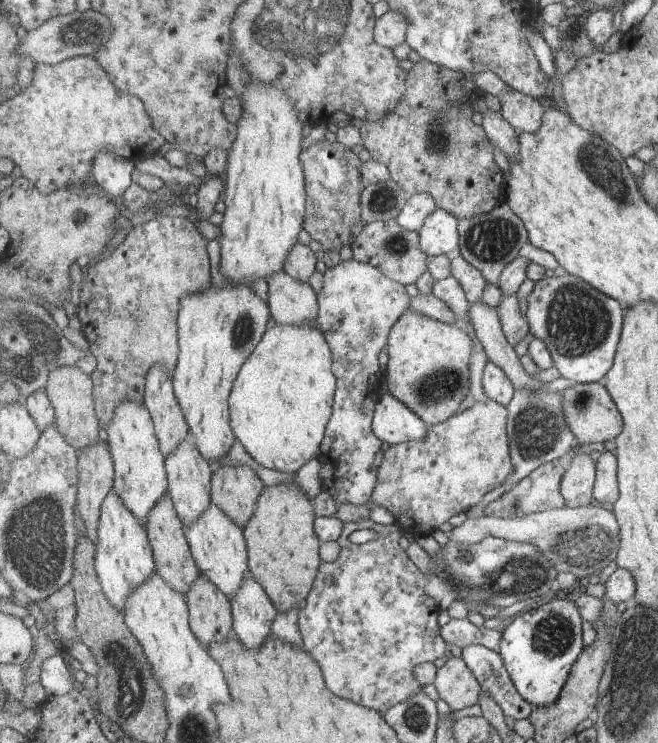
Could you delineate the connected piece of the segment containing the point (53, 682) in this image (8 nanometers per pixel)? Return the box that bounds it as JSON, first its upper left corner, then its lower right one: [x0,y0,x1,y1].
[40,651,75,697]

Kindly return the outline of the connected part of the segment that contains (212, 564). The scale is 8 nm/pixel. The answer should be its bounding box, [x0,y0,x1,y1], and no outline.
[186,504,254,599]

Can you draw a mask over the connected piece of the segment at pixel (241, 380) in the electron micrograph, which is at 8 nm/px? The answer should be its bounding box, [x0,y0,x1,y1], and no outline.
[230,323,338,476]

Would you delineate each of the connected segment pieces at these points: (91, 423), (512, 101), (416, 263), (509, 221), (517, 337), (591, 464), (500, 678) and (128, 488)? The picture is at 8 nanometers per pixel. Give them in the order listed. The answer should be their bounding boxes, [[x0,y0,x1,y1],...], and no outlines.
[[47,366,100,451],[499,87,546,132],[351,219,430,285],[458,202,531,285],[498,296,530,346],[562,450,597,508],[462,644,534,719],[107,400,170,526]]

